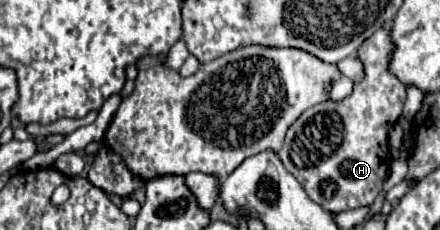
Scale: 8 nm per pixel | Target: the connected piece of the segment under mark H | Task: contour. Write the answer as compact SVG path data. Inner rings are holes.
M392 21L384 23L358 51L366 67L366 77L354 85L352 95L304 111L290 125L278 153L284 167L302 183L308 197L330 213L372 205L388 177L388 131L402 115L406 99L404 83L388 69L396 49L390 29Z

